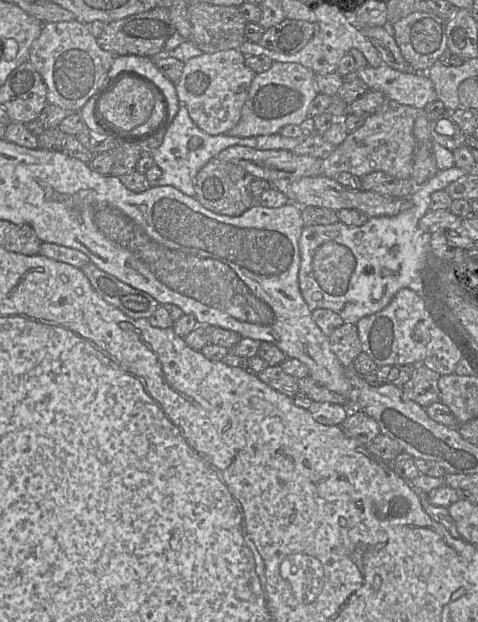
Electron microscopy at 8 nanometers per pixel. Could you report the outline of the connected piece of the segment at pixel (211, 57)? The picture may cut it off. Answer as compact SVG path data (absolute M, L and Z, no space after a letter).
M228 49L214 53L202 53L184 62L180 79L175 84L178 100L183 104L193 122L205 133L215 136L227 134L240 120L241 110L249 87L256 73L245 65L244 55L239 49Z

